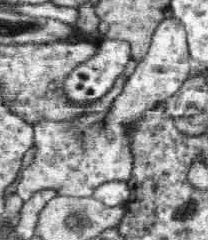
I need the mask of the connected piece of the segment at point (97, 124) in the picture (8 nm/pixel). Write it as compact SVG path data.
M177 18L164 19L157 27L152 38L149 51L131 76L126 79L121 93L111 102L106 112L91 112L65 121L39 120L32 125L34 132L35 153L33 161L21 173L16 193L25 201L33 197L33 193L43 189L54 189L53 195L66 195L67 197L92 197L93 191L107 181L127 182L131 179L133 171L133 158L128 149L129 123L143 117L145 111L156 109L165 99L183 85L184 80L192 75L192 62L187 44L186 30L183 23Z

